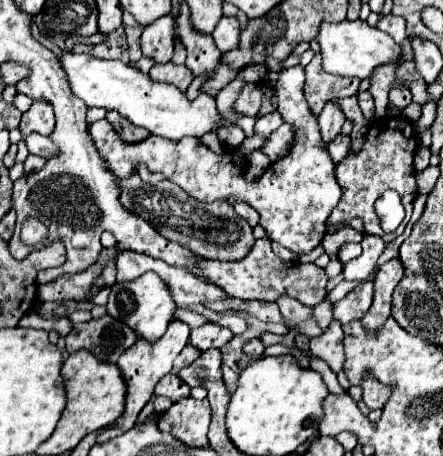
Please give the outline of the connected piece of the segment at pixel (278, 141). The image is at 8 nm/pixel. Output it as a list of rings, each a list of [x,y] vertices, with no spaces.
[[[285,122],[279,130],[275,130],[267,138],[267,144],[263,146],[263,152],[271,158],[271,162],[275,162],[277,158],[283,158],[289,152],[289,148],[293,144],[293,138],[295,138],[295,128]]]

